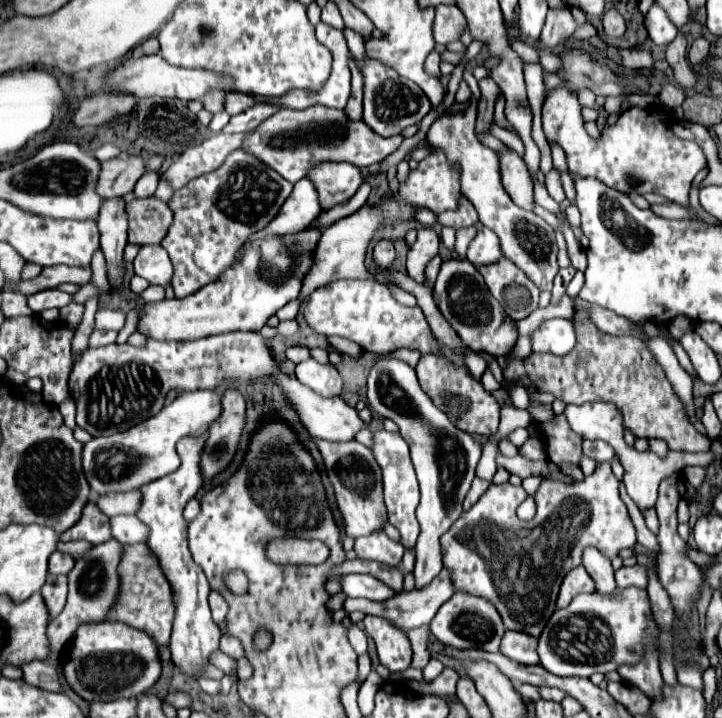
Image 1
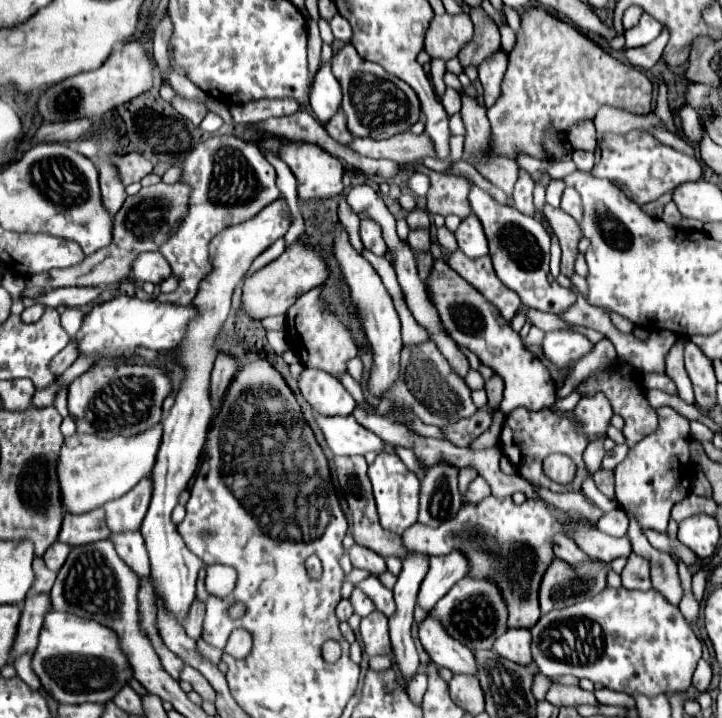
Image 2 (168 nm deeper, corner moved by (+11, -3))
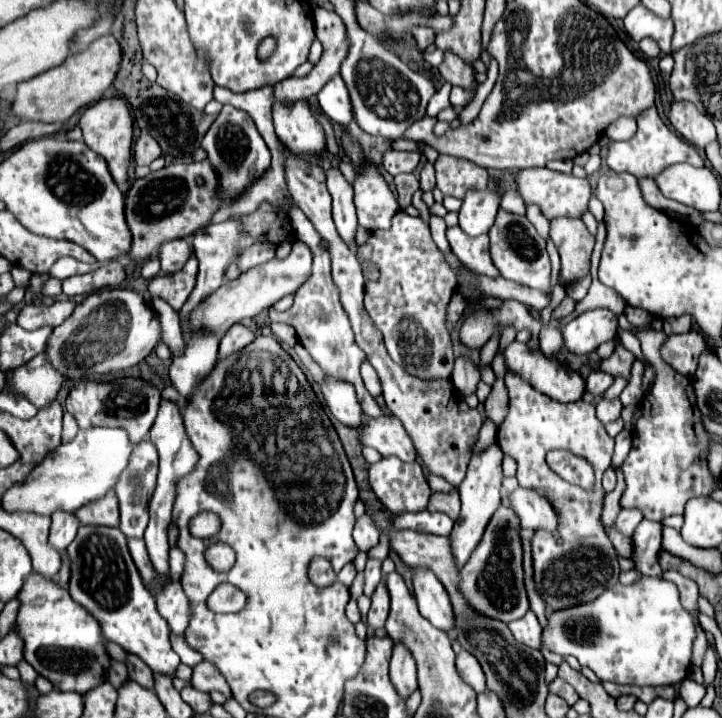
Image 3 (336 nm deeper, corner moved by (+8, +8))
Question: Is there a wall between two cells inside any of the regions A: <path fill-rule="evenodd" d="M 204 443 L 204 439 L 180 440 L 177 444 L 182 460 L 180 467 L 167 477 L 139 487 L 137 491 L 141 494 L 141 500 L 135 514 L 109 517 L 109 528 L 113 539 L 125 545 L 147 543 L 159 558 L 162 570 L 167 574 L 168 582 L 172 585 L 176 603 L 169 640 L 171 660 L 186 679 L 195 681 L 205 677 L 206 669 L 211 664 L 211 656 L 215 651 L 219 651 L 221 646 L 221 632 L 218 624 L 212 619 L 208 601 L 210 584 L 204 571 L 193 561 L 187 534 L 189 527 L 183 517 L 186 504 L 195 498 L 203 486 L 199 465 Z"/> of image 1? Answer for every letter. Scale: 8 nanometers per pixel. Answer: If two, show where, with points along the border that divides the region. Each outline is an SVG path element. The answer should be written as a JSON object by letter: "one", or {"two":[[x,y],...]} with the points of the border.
{"A":{"two":[[135,513],[135,516],[147,529],[147,542]]}}

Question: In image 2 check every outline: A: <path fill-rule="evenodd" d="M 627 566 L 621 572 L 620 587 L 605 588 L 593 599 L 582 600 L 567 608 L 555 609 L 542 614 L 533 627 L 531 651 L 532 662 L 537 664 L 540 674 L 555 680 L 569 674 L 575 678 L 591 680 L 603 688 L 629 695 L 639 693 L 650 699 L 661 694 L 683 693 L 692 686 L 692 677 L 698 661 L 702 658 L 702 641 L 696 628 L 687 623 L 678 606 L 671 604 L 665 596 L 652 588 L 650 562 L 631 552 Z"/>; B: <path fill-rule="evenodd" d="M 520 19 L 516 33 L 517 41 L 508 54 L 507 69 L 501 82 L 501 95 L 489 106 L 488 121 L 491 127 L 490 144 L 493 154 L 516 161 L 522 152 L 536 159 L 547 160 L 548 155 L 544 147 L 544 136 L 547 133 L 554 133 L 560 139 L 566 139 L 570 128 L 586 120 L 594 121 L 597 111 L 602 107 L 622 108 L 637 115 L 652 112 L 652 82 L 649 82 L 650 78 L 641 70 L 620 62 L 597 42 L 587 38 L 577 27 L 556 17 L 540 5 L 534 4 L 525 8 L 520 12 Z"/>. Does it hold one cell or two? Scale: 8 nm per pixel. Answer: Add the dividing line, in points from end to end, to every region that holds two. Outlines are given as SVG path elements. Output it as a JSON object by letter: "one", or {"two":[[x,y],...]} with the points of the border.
{"A":{"two":[[621,585],[627,588],[644,590],[651,588]]},"B":"one"}

